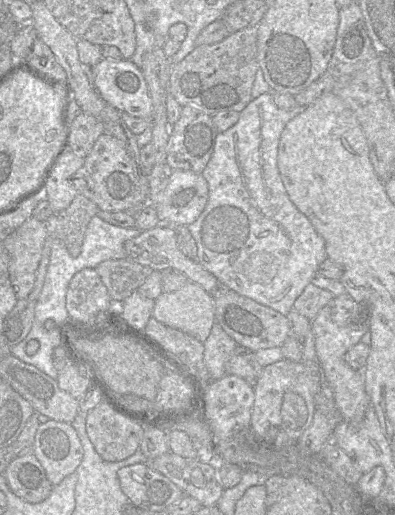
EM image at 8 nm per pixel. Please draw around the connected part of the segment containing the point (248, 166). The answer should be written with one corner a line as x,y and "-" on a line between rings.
270,92
264,93
254,98
240,112
239,119
234,126
224,132
218,132
212,156
201,174
209,186
208,202
199,218
194,223
187,226
197,245
196,261
214,275
222,287
235,291
239,295
250,298
264,306
270,307
284,316
287,316
293,309
294,302
301,295
305,287
312,283
313,278
317,274
319,265
328,258
324,239
317,233
308,218
302,214
289,199
277,163
278,146
285,126
288,122
301,114
305,108
305,106
296,105
291,110
279,109
274,103
273,94

